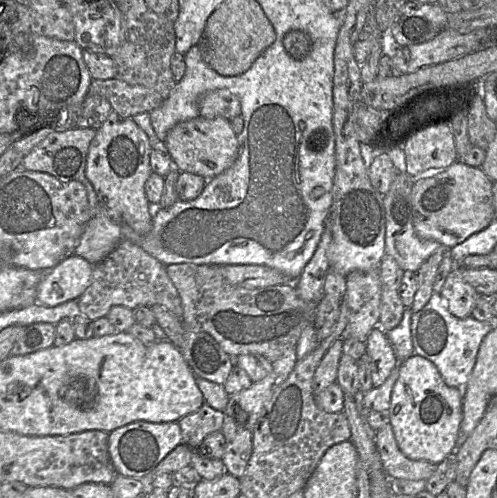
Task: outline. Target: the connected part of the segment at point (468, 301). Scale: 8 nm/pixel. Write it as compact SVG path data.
M454 266L447 275L440 292L448 311L461 319L471 316L472 309L480 295L462 278L462 268Z

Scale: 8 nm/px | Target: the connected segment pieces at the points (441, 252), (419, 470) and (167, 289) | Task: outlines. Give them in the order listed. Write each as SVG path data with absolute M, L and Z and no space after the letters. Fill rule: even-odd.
M440 246L418 269L417 290L409 308L412 313L421 310L429 301L433 293L433 282L437 269L445 254L447 254L447 248Z
M389 423L375 431L375 445L383 468L390 479L425 481L436 470L437 465L411 460L400 452Z
M122 239L101 262L93 266L90 283L78 298L79 313L94 321L106 317L113 306L131 310L160 305L182 321L183 309L178 291L166 273L166 266L136 243Z

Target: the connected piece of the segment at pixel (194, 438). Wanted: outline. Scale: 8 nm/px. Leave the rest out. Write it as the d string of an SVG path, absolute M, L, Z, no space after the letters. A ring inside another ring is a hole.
M204 403L197 411L177 421L182 433L182 443L192 449L197 449L208 434L221 431L224 417L223 411Z

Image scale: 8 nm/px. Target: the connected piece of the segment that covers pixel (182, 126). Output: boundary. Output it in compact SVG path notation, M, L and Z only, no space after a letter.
M198 116L180 122L167 133L164 144L180 172L196 174L206 180L226 171L238 156L237 135L231 128L230 120L222 117L205 119Z

